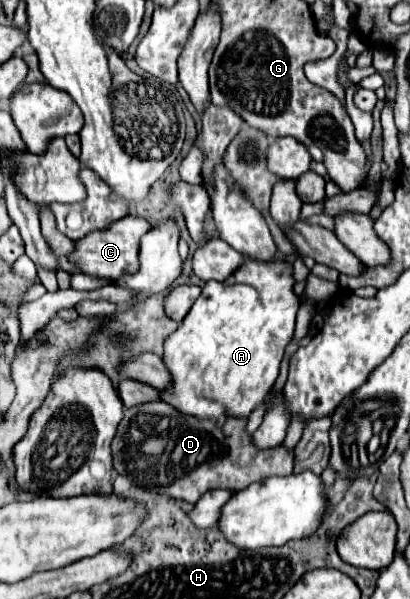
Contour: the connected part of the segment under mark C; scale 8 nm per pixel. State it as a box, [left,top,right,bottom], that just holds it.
[71,216,153,280]

